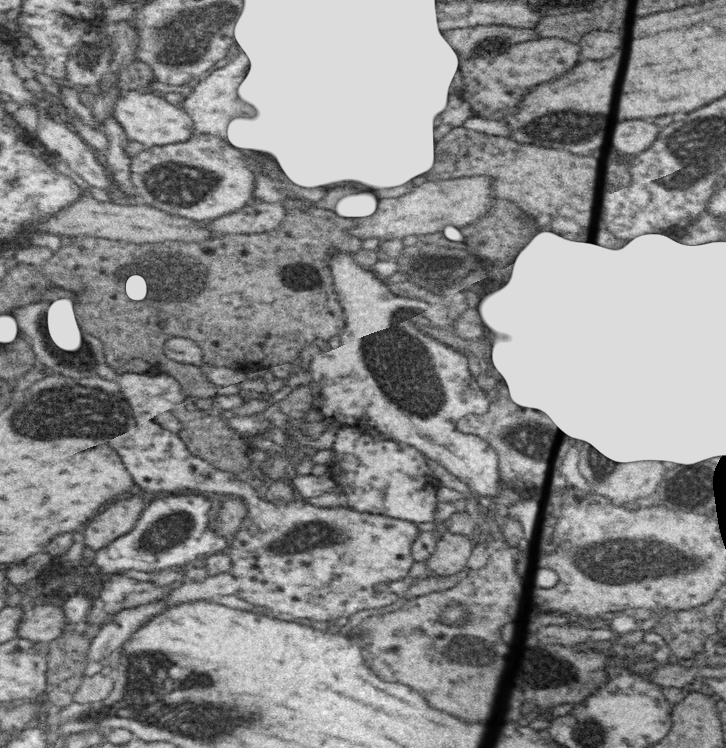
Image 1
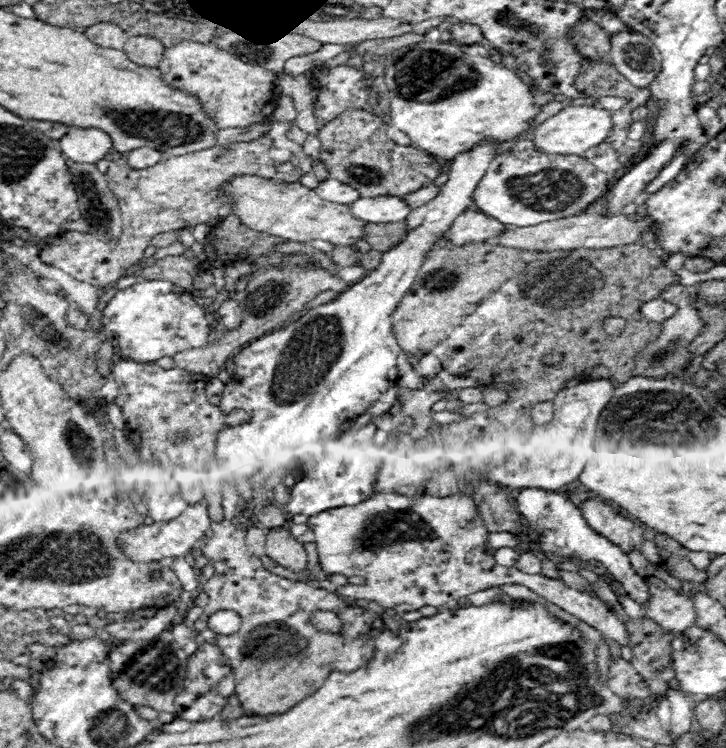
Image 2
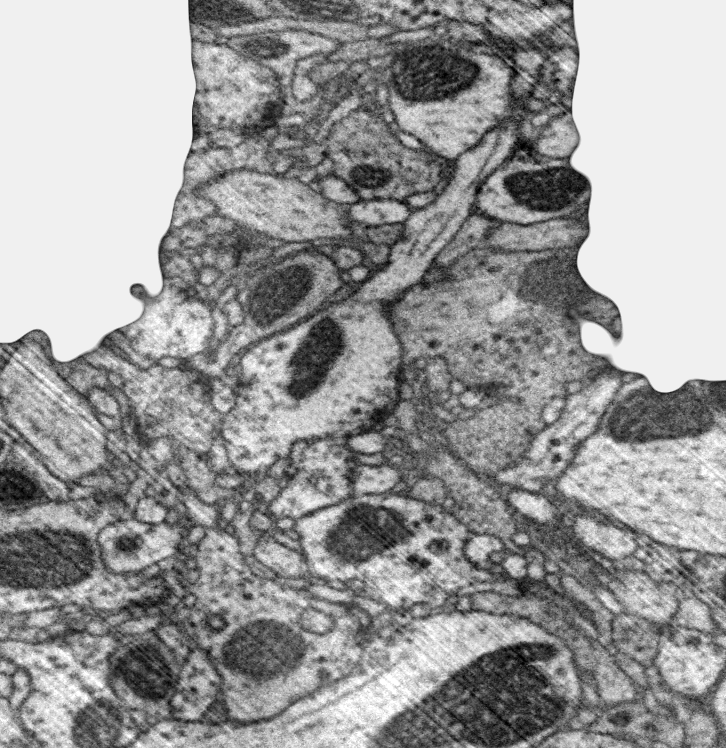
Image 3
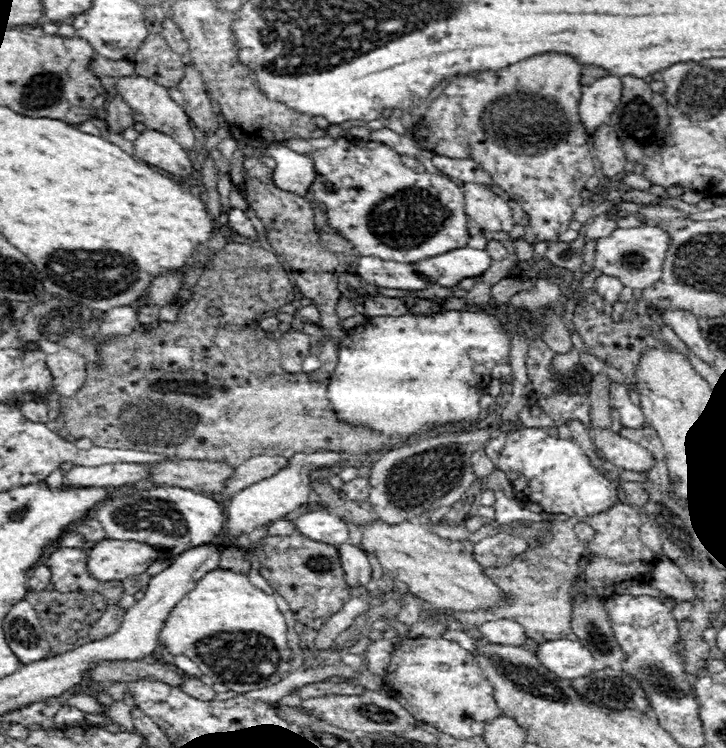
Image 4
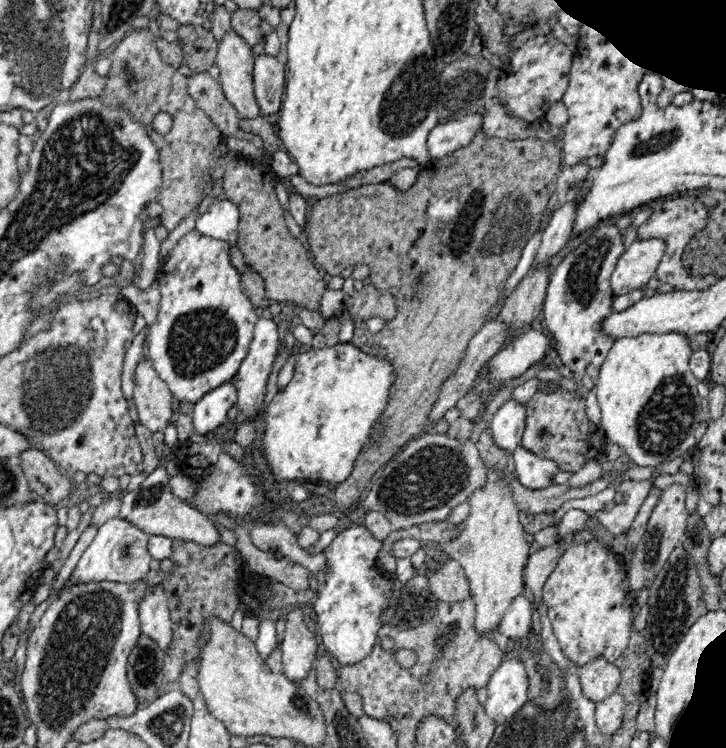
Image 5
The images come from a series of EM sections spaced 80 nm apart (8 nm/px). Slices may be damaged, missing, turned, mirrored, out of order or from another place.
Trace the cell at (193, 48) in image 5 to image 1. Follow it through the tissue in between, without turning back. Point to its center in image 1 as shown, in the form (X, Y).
(67, 657)

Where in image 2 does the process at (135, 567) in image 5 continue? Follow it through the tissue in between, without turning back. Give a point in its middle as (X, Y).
(152, 541)

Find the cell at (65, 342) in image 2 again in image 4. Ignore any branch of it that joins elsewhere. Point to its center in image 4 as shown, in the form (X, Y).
(685, 534)

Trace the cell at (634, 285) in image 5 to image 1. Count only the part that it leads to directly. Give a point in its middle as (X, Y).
(149, 120)

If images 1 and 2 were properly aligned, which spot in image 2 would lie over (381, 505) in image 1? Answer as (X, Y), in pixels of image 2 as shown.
(349, 495)

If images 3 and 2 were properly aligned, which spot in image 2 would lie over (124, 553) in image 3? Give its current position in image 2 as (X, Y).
(133, 552)

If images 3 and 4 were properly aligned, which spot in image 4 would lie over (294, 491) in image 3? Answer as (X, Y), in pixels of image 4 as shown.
(456, 275)

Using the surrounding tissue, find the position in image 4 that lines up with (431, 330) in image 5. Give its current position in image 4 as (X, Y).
(290, 412)

